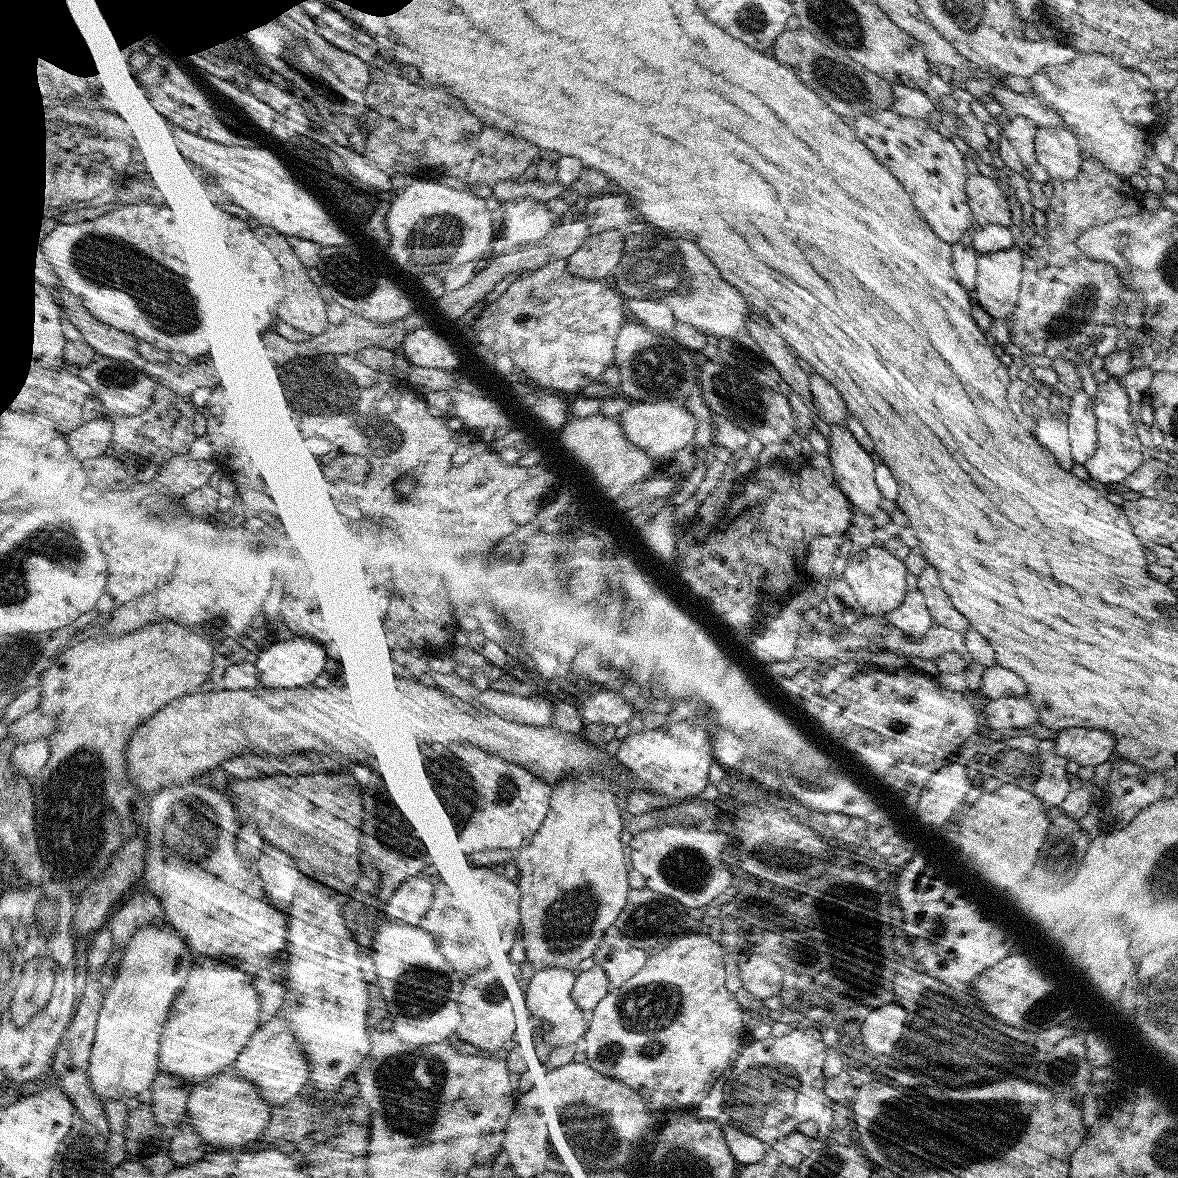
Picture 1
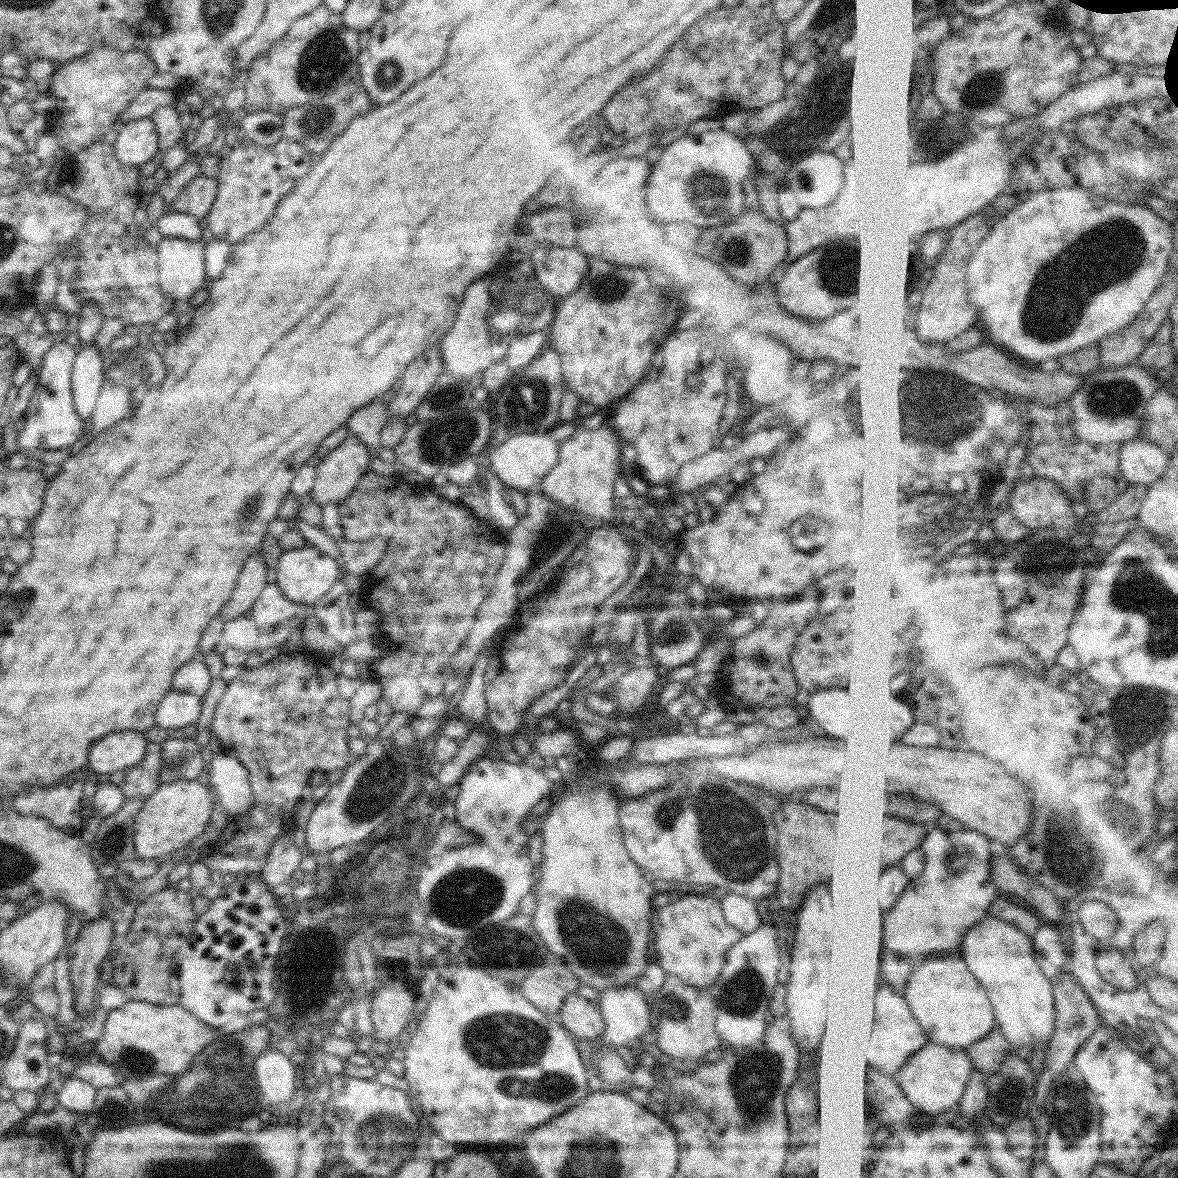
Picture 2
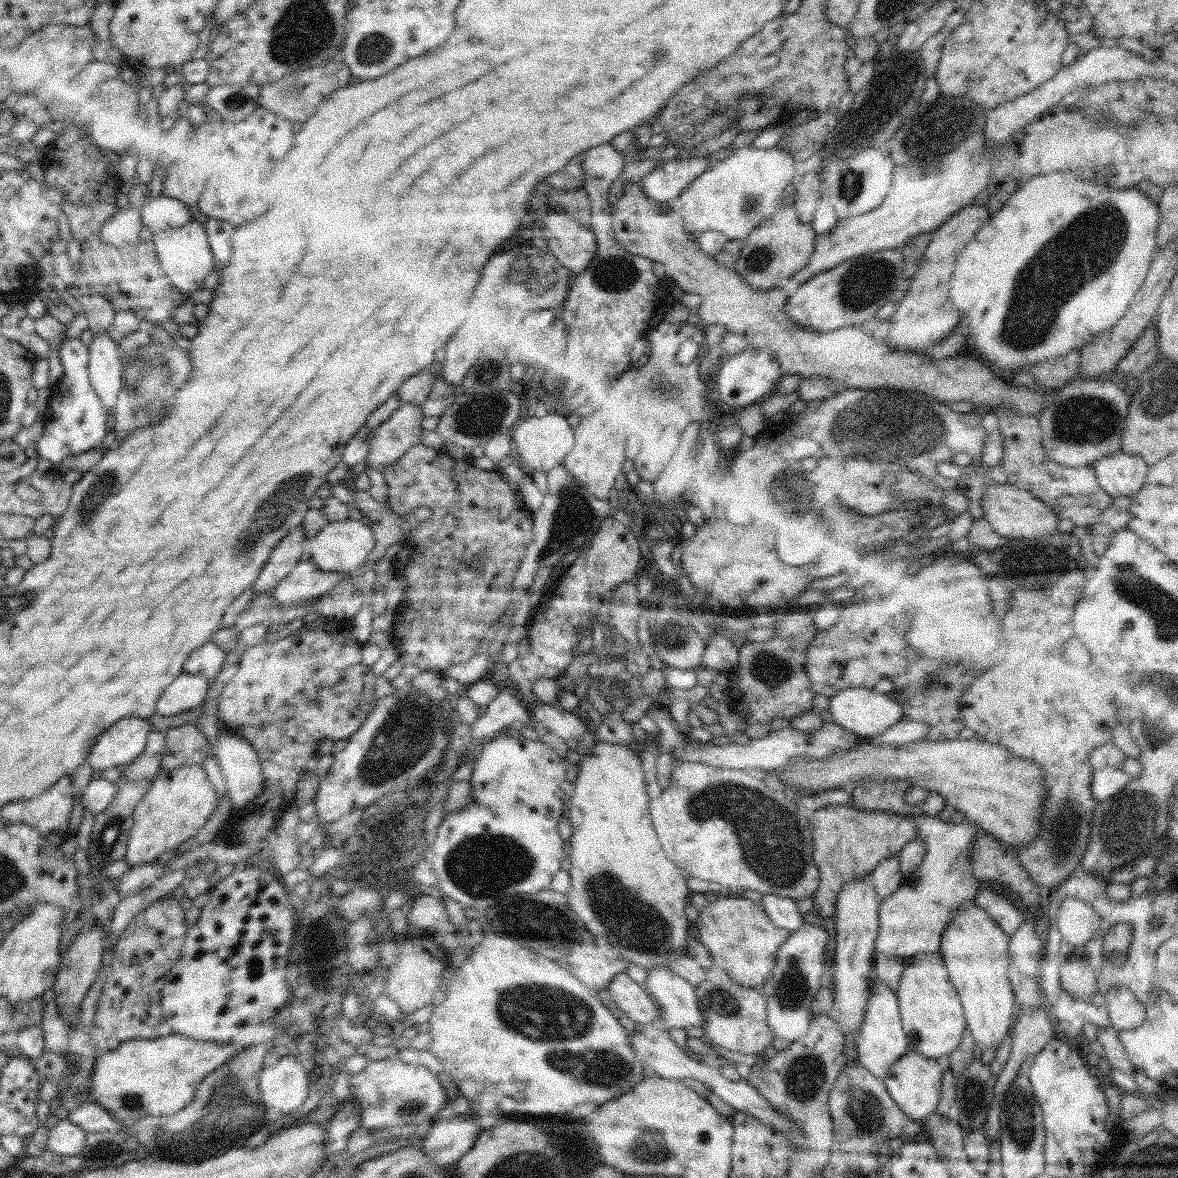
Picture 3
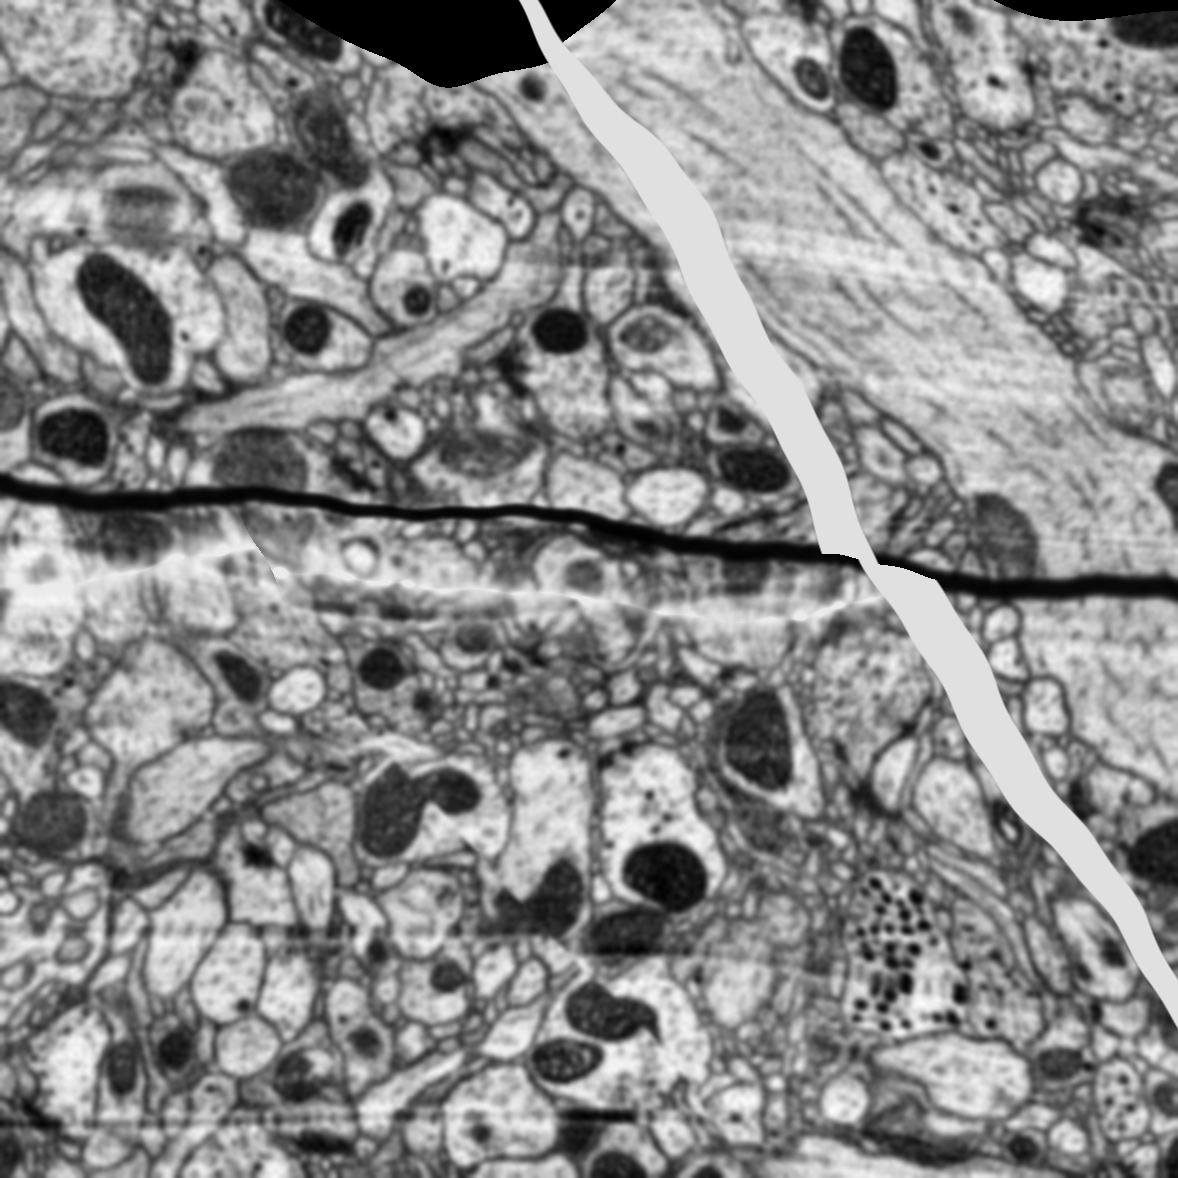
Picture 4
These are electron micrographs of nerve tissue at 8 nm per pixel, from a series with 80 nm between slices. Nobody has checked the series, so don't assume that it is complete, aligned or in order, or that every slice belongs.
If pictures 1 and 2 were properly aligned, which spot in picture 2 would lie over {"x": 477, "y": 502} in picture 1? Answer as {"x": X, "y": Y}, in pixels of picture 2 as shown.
{"x": 735, "y": 551}

